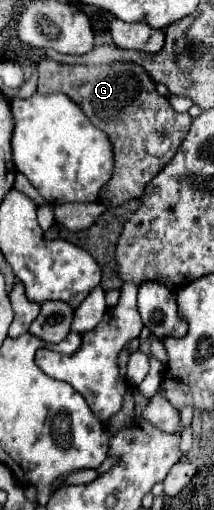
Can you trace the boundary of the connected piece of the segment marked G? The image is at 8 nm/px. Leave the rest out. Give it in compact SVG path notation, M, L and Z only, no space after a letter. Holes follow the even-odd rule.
M46 58L38 64L38 74L40 74L38 76L38 92L42 92L42 94L52 94L52 92L66 94L68 98L72 98L82 108L82 112L88 116L88 120L96 128L106 132L106 136L110 138L112 152L114 152L114 172L112 172L108 184L104 184L104 188L98 194L98 204L104 204L108 208L122 206L128 200L144 196L144 190L150 184L150 180L174 158L178 146L182 144L182 140L186 138L186 134L190 130L190 124L192 124L190 114L178 114L170 106L168 98L164 98L156 92L154 80L144 70L140 70L140 66L136 66L132 62L116 62L116 64L110 64L110 66L72 66L70 68L66 64L58 64L58 62ZM152 132L160 132L160 134L170 138L170 148L164 156L152 156L144 148L144 142L146 142L148 134L152 134Z

